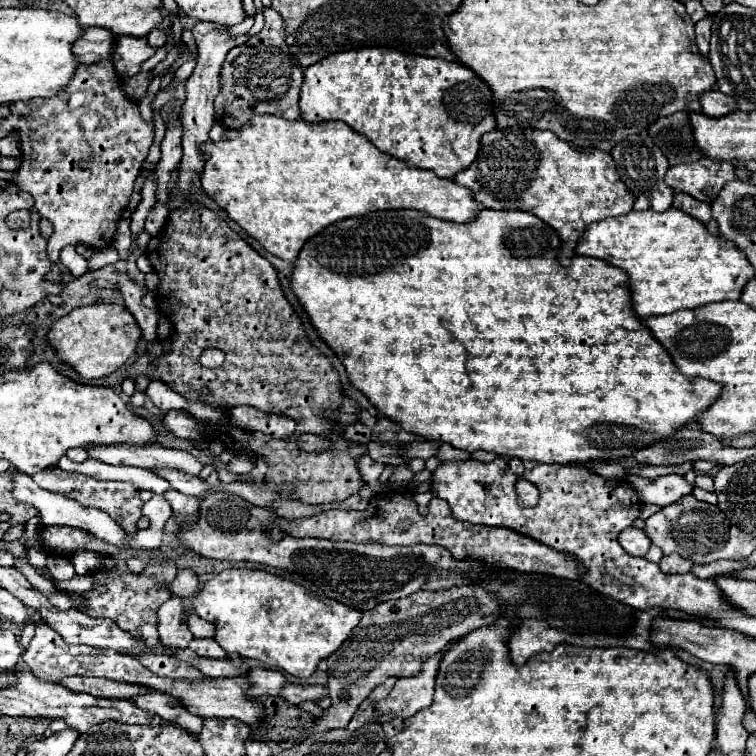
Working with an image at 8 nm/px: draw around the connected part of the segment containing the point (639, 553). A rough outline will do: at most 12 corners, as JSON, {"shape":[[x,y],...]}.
{"shape":[[624,529],[618,543],[626,553],[644,557],[650,539],[642,529]]}

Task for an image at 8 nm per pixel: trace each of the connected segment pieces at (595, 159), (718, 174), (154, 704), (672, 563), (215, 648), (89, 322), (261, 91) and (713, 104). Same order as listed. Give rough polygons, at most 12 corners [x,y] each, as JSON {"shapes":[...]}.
{"shapes":[[[484,133],[454,181],[488,209],[536,213],[576,255],[632,211],[610,153],[556,133]],[[702,157],[670,167],[664,181],[712,203],[736,179],[730,161]],[[140,693],[134,703],[198,735],[202,717],[166,693]],[[672,553],[662,557],[662,573],[688,573],[692,561]],[[192,639],[188,645],[202,657],[228,657],[214,639]],[[78,307],[48,333],[86,379],[108,377],[136,353],[132,313]],[[282,17],[222,65],[216,121],[254,115],[300,119],[302,67],[290,57]],[[718,89],[700,97],[702,111],[710,117],[736,111],[736,103]]]}

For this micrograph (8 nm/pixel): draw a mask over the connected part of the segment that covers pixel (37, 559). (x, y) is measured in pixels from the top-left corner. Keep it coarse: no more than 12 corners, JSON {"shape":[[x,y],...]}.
{"shape":[[28,549],[28,563],[34,569],[44,569],[44,549]]}

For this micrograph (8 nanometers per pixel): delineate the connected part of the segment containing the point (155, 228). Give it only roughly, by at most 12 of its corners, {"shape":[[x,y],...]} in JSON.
{"shape":[[156,205],[148,213],[146,229],[156,235],[168,217],[168,205]]}

